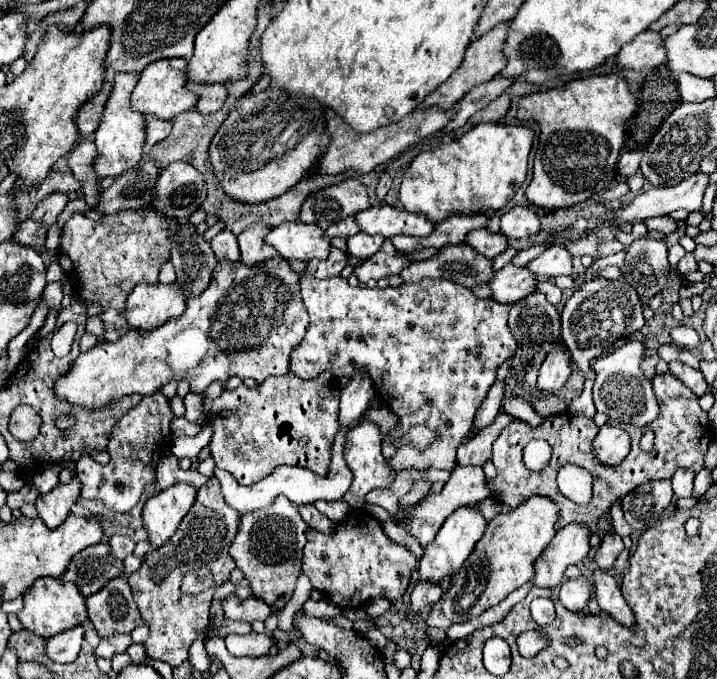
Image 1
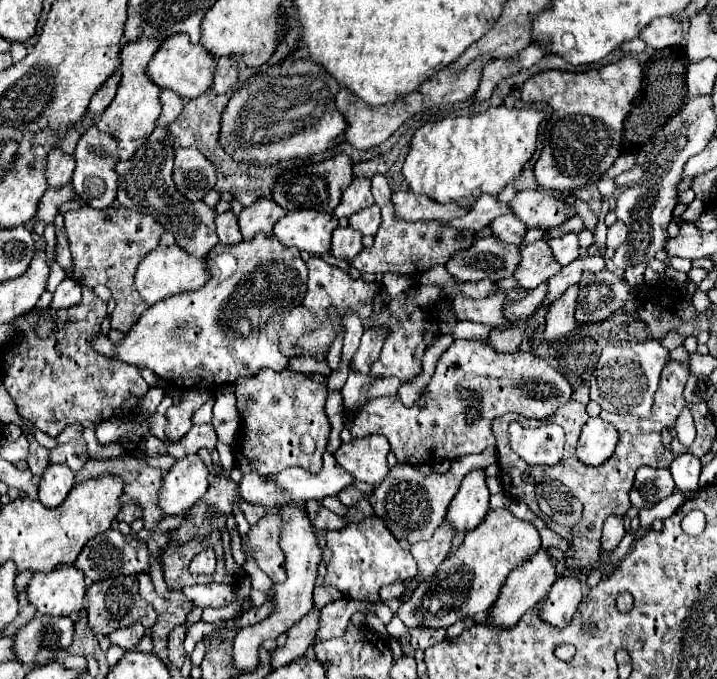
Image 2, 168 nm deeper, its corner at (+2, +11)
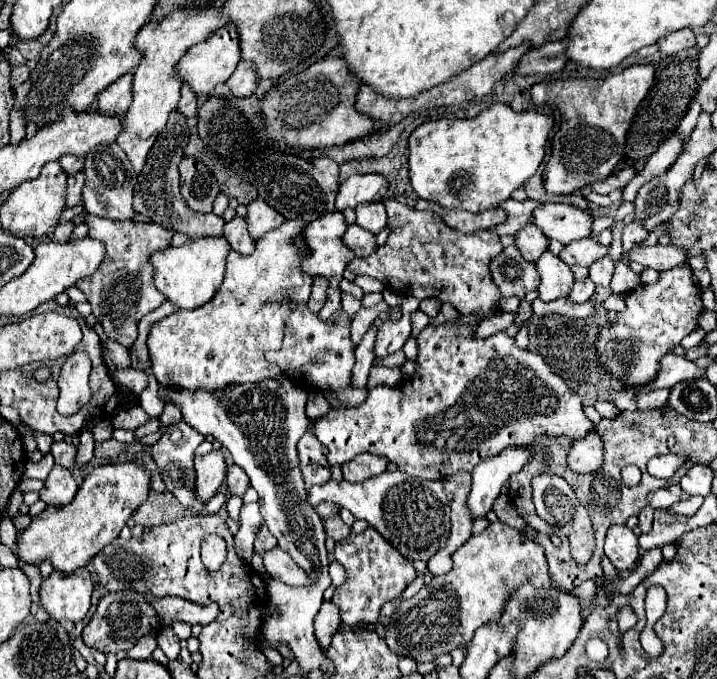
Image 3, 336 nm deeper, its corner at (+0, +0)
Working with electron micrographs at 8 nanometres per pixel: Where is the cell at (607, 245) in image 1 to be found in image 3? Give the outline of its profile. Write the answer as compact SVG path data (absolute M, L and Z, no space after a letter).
M633 221L629 225L625 225L622 231L622 247L624 252L629 251L635 245L644 241L649 235L647 229L641 227L639 221Z

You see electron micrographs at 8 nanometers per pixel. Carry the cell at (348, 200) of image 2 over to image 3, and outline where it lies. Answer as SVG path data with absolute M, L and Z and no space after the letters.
M375 173L353 175L339 185L335 207L343 211L345 207L355 207L359 203L377 203L385 197L387 187L389 183L381 175Z

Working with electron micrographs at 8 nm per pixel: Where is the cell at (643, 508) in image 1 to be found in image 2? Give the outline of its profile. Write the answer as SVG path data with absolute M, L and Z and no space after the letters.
M643 466L637 470L635 484L631 488L631 506L637 510L649 510L667 498L675 490L675 482L665 468L649 468Z

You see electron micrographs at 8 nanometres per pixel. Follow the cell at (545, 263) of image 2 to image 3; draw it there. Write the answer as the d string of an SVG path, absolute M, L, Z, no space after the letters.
M551 251L543 253L543 257L535 263L537 271L541 275L541 285L539 285L539 297L543 301L555 301L561 297L567 297L573 287L573 273L559 257L555 257Z

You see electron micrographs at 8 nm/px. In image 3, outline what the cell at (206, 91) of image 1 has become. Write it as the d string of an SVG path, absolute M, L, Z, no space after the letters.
M239 63L239 67L235 69L235 73L229 77L227 85L231 89L231 95L235 97L249 97L255 93L257 89L257 71L255 71L255 63Z

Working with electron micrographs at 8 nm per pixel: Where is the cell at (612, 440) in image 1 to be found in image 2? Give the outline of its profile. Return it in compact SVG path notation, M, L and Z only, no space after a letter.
M589 418L577 442L577 456L589 466L599 466L609 460L609 456L613 456L617 440L619 432L613 428L613 424L601 418Z

